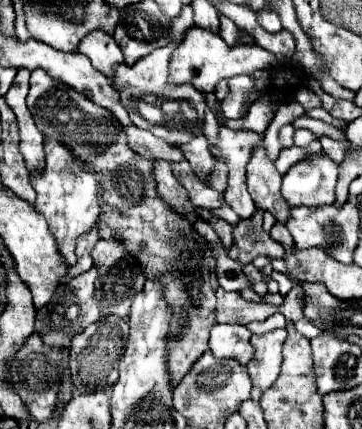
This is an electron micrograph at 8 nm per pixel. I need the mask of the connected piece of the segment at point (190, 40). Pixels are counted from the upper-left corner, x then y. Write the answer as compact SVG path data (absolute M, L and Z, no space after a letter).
M191 27L191 29L187 29L183 41L179 43L179 47L171 55L169 83L173 83L173 85L189 83L201 93L211 93L215 89L215 83L221 79L229 79L229 77L241 75L241 73L251 75L251 71L255 71L255 69L271 69L277 65L281 65L281 63L275 59L275 55L256 44L240 44L229 47L221 39L219 33L211 33L211 31L205 31L199 27Z

